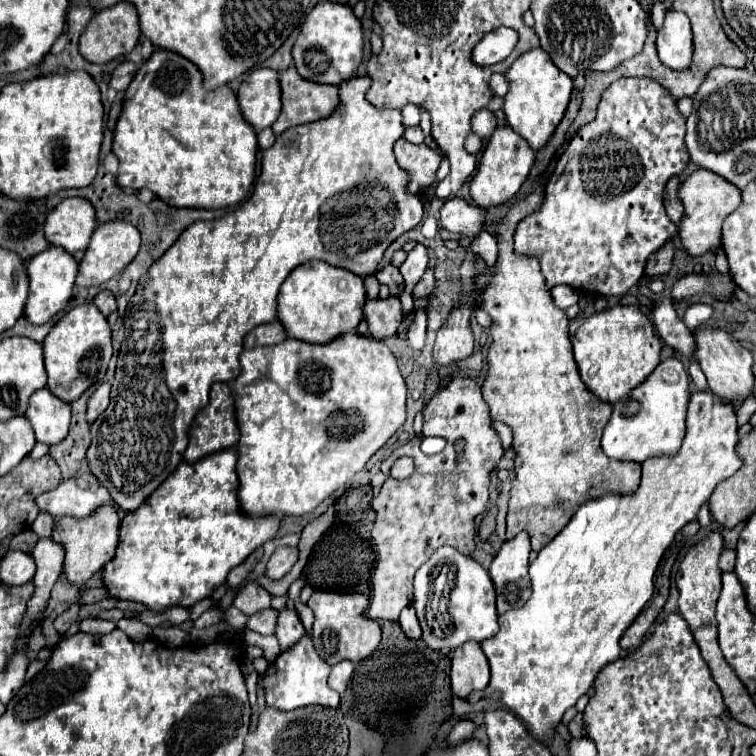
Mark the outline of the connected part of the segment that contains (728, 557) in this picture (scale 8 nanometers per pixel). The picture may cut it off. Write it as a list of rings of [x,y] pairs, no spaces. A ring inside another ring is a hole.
[[[723,550],[721,558],[719,558],[719,568],[723,572],[727,572],[727,570],[731,572],[733,566],[735,566],[735,550]]]

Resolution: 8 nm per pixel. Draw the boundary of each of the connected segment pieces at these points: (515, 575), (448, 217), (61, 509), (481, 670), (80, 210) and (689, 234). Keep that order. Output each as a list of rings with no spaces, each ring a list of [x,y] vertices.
[[[525,532],[517,534],[513,540],[503,542],[499,554],[491,562],[489,576],[495,584],[497,594],[497,614],[521,608],[531,596],[529,568],[529,536]]]
[[[449,198],[441,206],[439,222],[441,228],[452,233],[463,234],[473,242],[475,236],[479,236],[479,232],[483,230],[485,212],[477,204],[471,204],[463,198]]]
[[[91,472],[75,474],[73,478],[61,482],[55,490],[41,494],[37,498],[37,504],[41,512],[49,512],[55,520],[65,516],[73,516],[77,520],[89,518],[97,508],[105,504],[119,510],[113,504],[109,490],[99,484]]]
[[[465,642],[451,658],[451,688],[455,696],[467,698],[473,690],[485,690],[489,684],[489,662],[479,642]]]
[[[65,198],[53,208],[45,220],[45,236],[53,246],[65,248],[69,254],[85,250],[95,232],[95,208],[87,198]]]
[[[697,168],[679,188],[679,198],[685,206],[685,216],[679,226],[679,236],[683,248],[689,248],[691,256],[701,256],[721,244],[721,224],[725,216],[741,206],[741,190],[727,180],[721,180],[715,172],[707,172],[705,168]]]

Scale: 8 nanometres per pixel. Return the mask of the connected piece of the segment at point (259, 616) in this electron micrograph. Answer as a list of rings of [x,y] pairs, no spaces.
[[[273,608],[261,610],[247,620],[247,628],[251,628],[253,632],[259,632],[259,634],[275,634],[277,616],[279,616],[279,610],[273,610]]]

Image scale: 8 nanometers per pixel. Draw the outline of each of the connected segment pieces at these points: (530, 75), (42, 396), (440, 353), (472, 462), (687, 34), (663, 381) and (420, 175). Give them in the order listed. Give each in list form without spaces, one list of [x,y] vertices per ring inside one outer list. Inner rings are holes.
[[[533,48],[521,54],[519,60],[507,70],[505,78],[509,80],[509,92],[505,94],[503,106],[505,118],[509,126],[517,134],[521,134],[527,144],[537,152],[547,144],[547,140],[559,126],[571,98],[573,80],[551,62],[549,54],[545,54],[543,48]]]
[[[41,388],[31,396],[25,418],[31,422],[37,442],[53,446],[67,436],[71,406],[61,398],[53,398],[53,392],[47,388]]]
[[[469,306],[455,308],[447,324],[437,332],[433,346],[433,362],[437,366],[451,366],[473,354],[473,332],[469,326]]]
[[[453,378],[445,388],[439,388],[433,400],[423,408],[423,438],[427,436],[441,436],[447,440],[447,446],[443,452],[427,456],[421,452],[421,438],[405,442],[401,448],[397,448],[385,464],[381,464],[381,472],[387,476],[381,492],[377,498],[371,500],[371,508],[377,512],[377,520],[371,530],[371,538],[377,546],[379,560],[377,568],[371,576],[371,606],[367,608],[365,616],[371,620],[393,620],[397,622],[399,612],[411,604],[413,600],[413,576],[421,564],[439,548],[439,546],[453,546],[461,554],[471,556],[475,550],[475,516],[479,516],[487,502],[489,502],[489,484],[491,484],[491,472],[497,468],[503,448],[501,442],[491,428],[491,416],[489,408],[481,396],[481,388],[475,384],[475,380],[469,378]],[[399,456],[411,456],[415,460],[415,472],[405,480],[391,478],[389,470],[393,462]]]
[[[669,10],[663,28],[657,32],[657,52],[663,64],[673,70],[689,68],[693,60],[693,34],[683,12]]]
[[[675,356],[659,362],[655,372],[629,396],[613,406],[611,420],[603,432],[603,452],[615,460],[643,464],[653,456],[675,456],[685,436],[685,412],[689,404],[689,376]]]
[[[405,138],[395,144],[395,158],[403,170],[409,172],[409,190],[423,192],[435,180],[435,172],[441,164],[441,154],[437,154],[427,144],[411,144]]]

